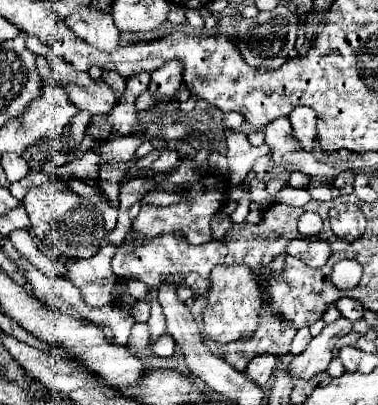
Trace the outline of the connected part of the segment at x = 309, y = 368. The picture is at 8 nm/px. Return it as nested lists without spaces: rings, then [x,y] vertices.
[[[345,317],[337,319],[335,323],[329,323],[321,335],[311,339],[309,347],[301,355],[291,357],[287,371],[293,377],[293,381],[295,379],[311,379],[317,373],[327,371],[331,357],[333,357],[333,347],[337,345],[337,341],[341,337],[345,337],[351,331],[353,331],[353,325]]]

